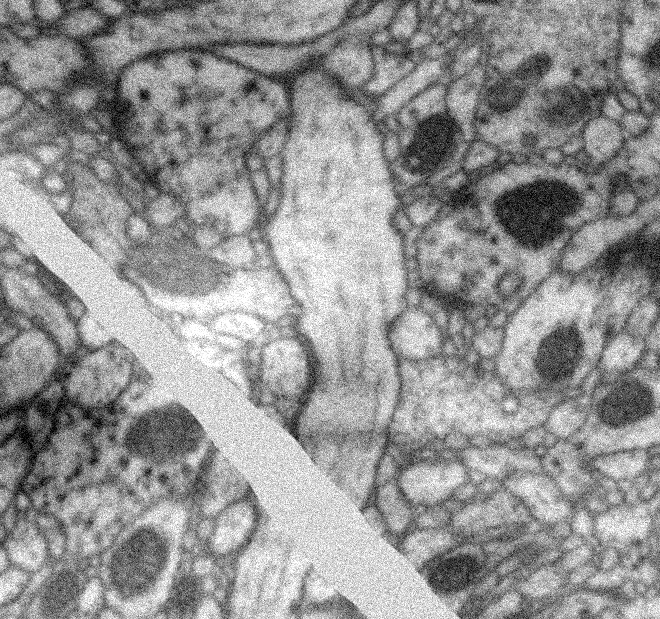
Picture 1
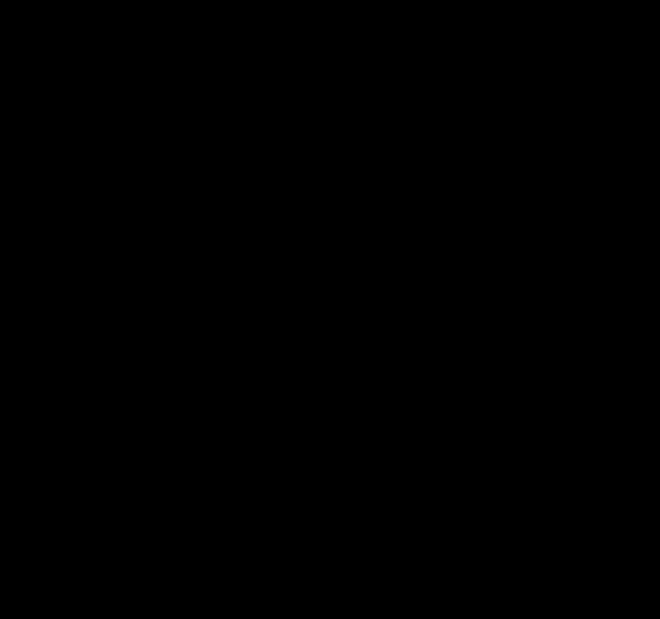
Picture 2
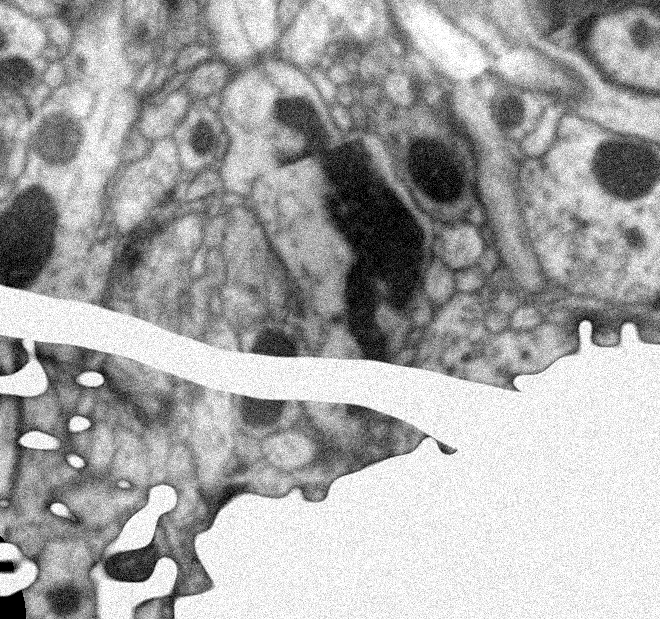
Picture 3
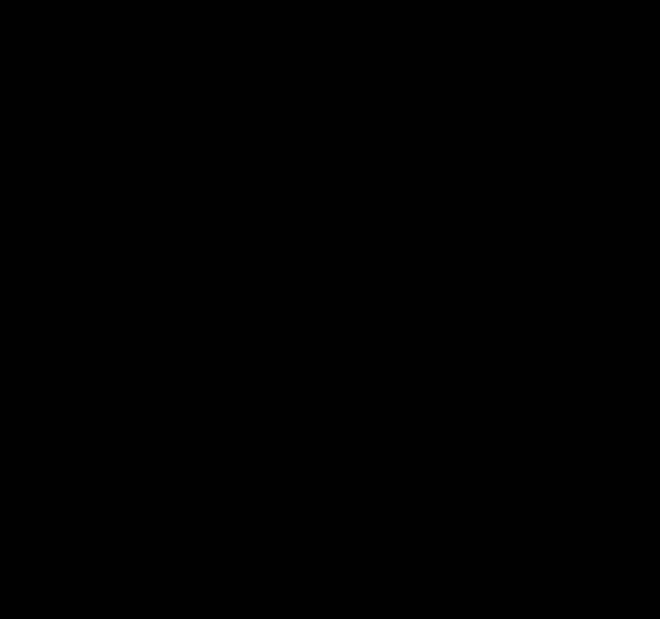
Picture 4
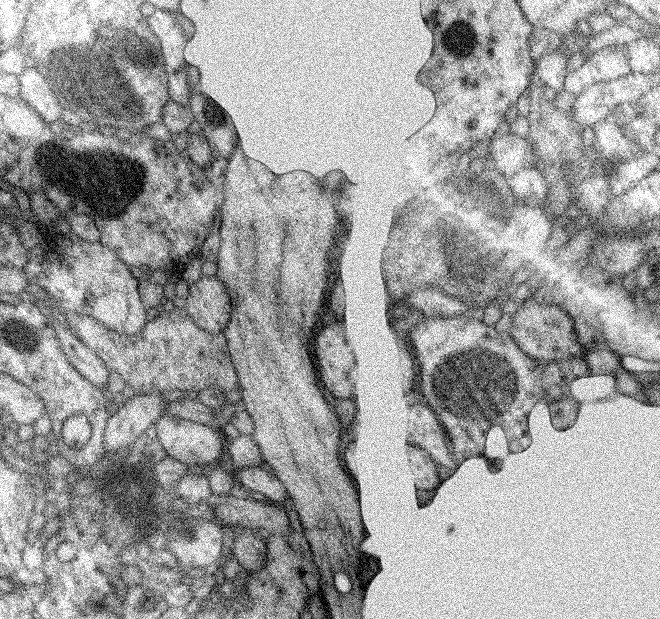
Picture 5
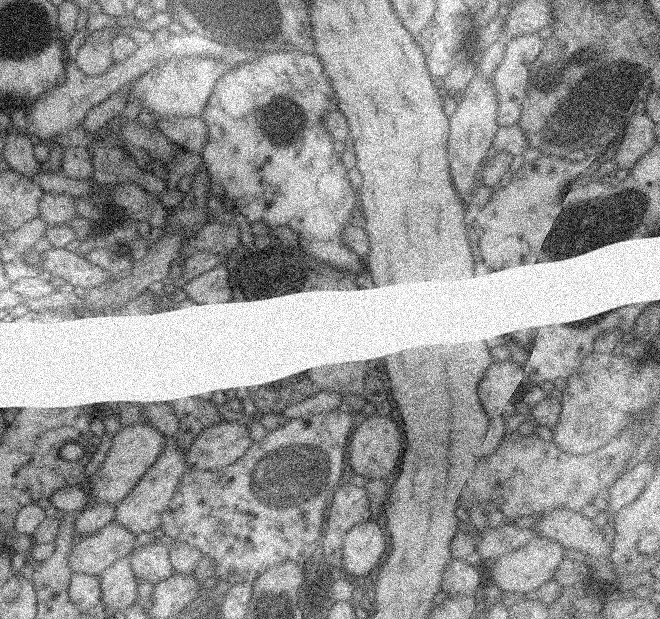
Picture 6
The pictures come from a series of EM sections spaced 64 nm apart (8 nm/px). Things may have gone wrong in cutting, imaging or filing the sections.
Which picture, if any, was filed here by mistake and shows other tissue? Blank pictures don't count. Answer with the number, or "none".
3

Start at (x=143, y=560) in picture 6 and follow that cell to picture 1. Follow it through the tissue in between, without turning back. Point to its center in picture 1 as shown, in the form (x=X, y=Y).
(x=25, y=547)

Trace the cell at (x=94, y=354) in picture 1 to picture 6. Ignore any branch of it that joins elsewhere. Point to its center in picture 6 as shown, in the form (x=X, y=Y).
(x=221, y=445)

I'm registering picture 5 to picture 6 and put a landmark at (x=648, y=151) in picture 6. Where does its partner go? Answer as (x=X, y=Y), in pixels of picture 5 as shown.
(x=27, y=105)

